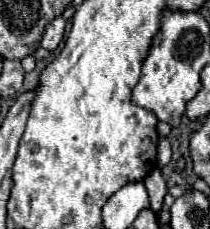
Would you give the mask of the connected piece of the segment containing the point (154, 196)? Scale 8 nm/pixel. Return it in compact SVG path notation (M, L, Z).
M156 167L156 169L144 179L144 187L146 187L148 197L150 197L150 207L158 213L160 207L162 207L162 199L164 199L164 195L168 193L168 187L166 187L166 181L164 181L164 175L162 175L160 167Z

